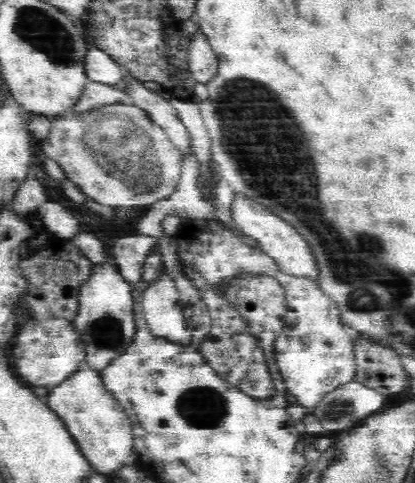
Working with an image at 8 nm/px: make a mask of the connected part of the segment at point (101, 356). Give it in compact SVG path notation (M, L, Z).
M92 266L92 275L80 287L78 313L75 315L76 328L87 346L85 365L89 367L102 370L121 355L121 352L125 352L133 341L133 298L127 283L115 266Z

